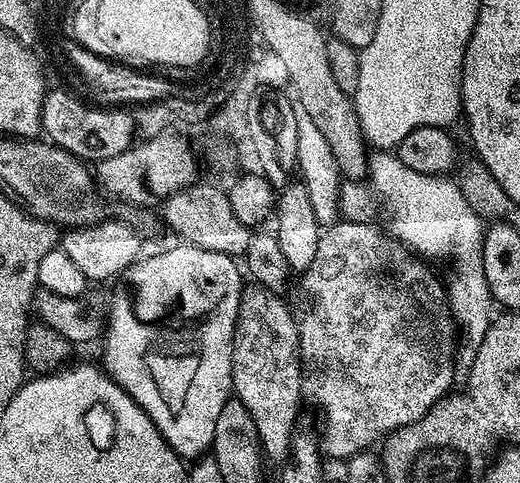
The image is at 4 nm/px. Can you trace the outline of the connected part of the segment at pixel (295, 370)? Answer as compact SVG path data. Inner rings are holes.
M260 285L242 292L240 311L232 343L232 385L234 396L243 403L256 425L264 458L282 464L288 460L290 439L297 426L299 399L303 389L303 366L300 359L297 319L291 315L282 296Z

